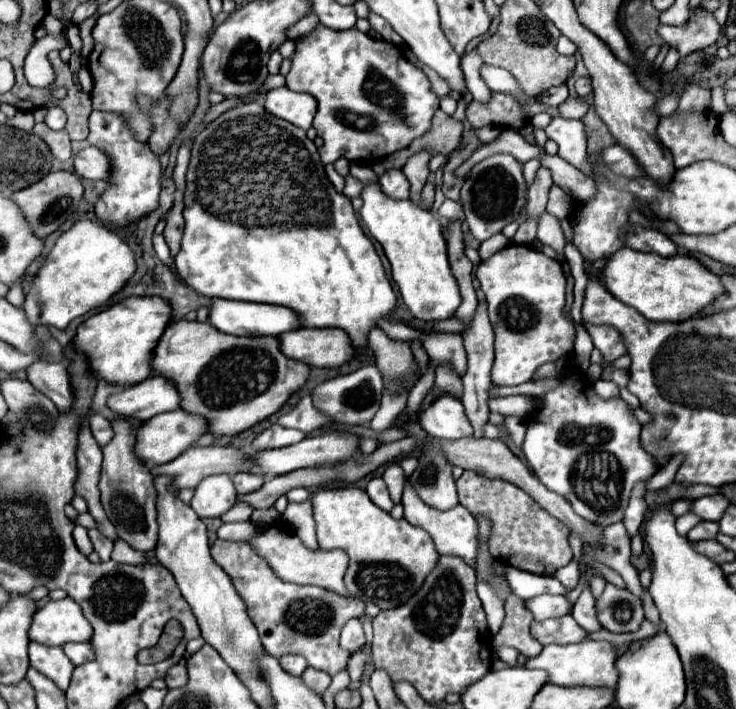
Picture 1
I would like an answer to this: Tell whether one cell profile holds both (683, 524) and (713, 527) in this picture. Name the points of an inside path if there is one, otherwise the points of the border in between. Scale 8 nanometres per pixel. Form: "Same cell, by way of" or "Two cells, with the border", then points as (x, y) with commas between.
Two cells, with the border (687, 537), (687, 533), (690, 530), (692, 530), (694, 526), (697, 526), (701, 522), (701, 520)

